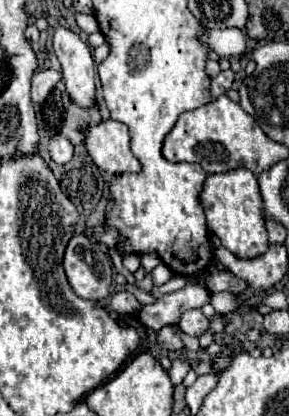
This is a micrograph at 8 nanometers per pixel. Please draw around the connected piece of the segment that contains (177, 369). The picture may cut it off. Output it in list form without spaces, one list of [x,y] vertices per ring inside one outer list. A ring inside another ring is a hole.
[[[175,359],[175,361],[173,361],[171,373],[169,373],[173,387],[177,387],[177,385],[181,385],[181,383],[183,383],[183,379],[185,379],[187,371],[189,371],[189,363],[187,363],[185,359]]]

